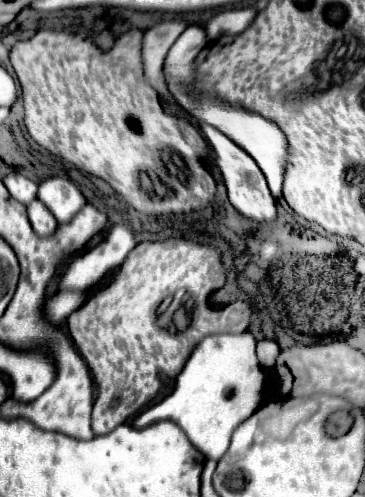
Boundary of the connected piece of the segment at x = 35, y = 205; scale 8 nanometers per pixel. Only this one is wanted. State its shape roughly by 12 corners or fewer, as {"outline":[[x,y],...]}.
{"outline":[[38,198],[28,204],[28,218],[38,236],[52,234],[58,224]]}

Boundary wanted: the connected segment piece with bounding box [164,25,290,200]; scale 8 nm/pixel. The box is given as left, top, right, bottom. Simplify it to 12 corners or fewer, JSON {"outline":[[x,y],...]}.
{"outline":[[188,26],[164,62],[168,90],[198,122],[258,162],[282,196],[288,138],[274,120],[198,86],[205,29]]}

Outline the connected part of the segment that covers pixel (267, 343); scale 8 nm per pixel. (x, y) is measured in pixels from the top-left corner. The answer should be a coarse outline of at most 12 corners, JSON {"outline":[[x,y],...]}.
{"outline":[[274,340],[258,342],[264,368],[272,368],[280,346]]}

